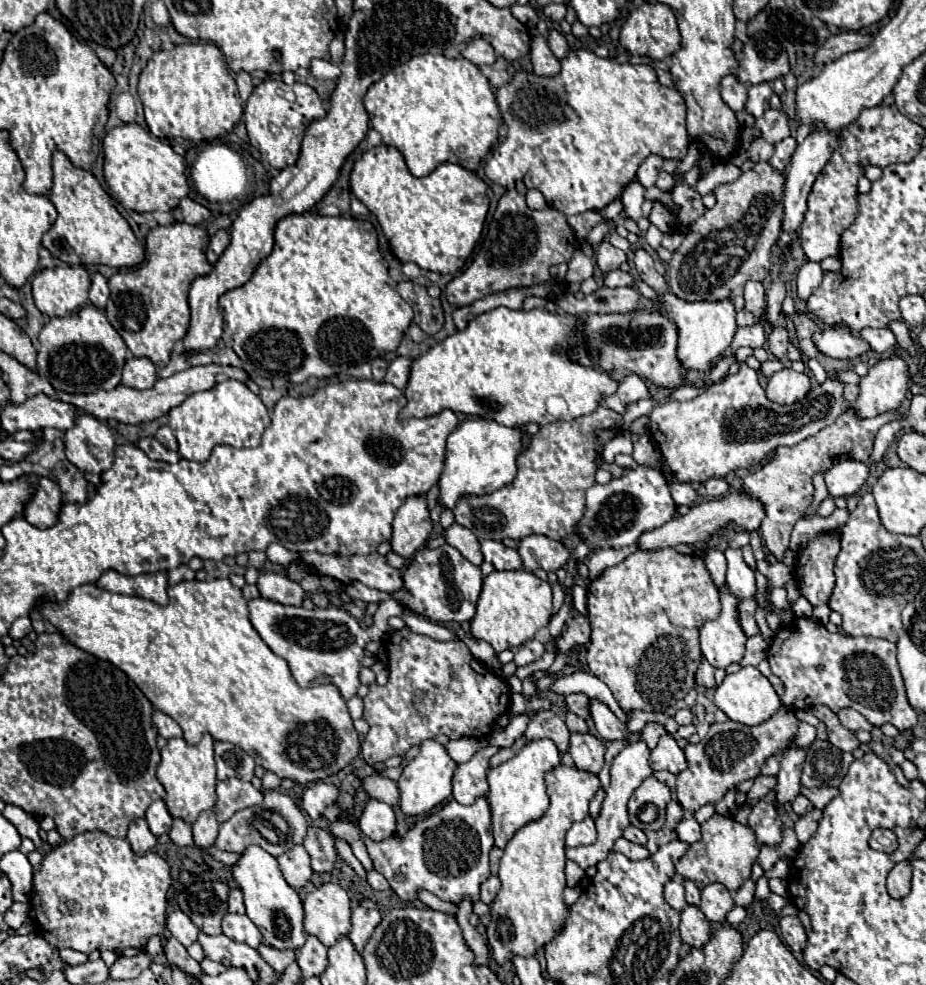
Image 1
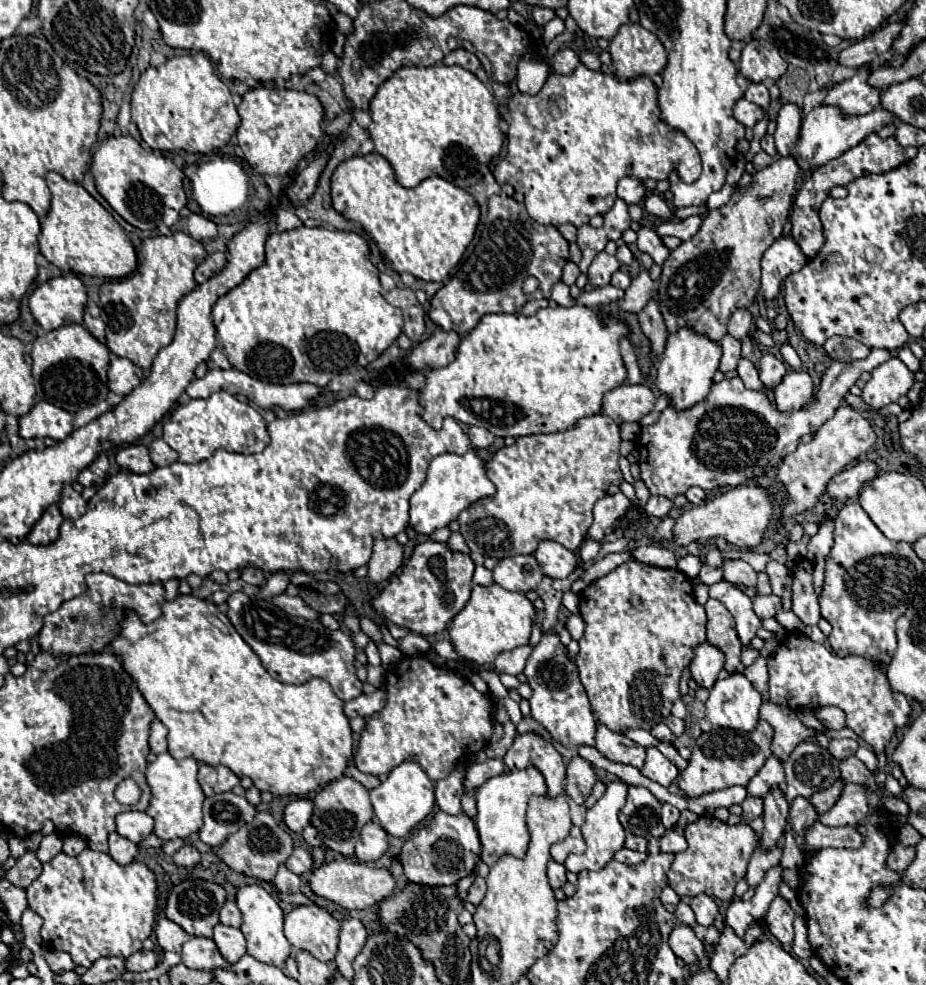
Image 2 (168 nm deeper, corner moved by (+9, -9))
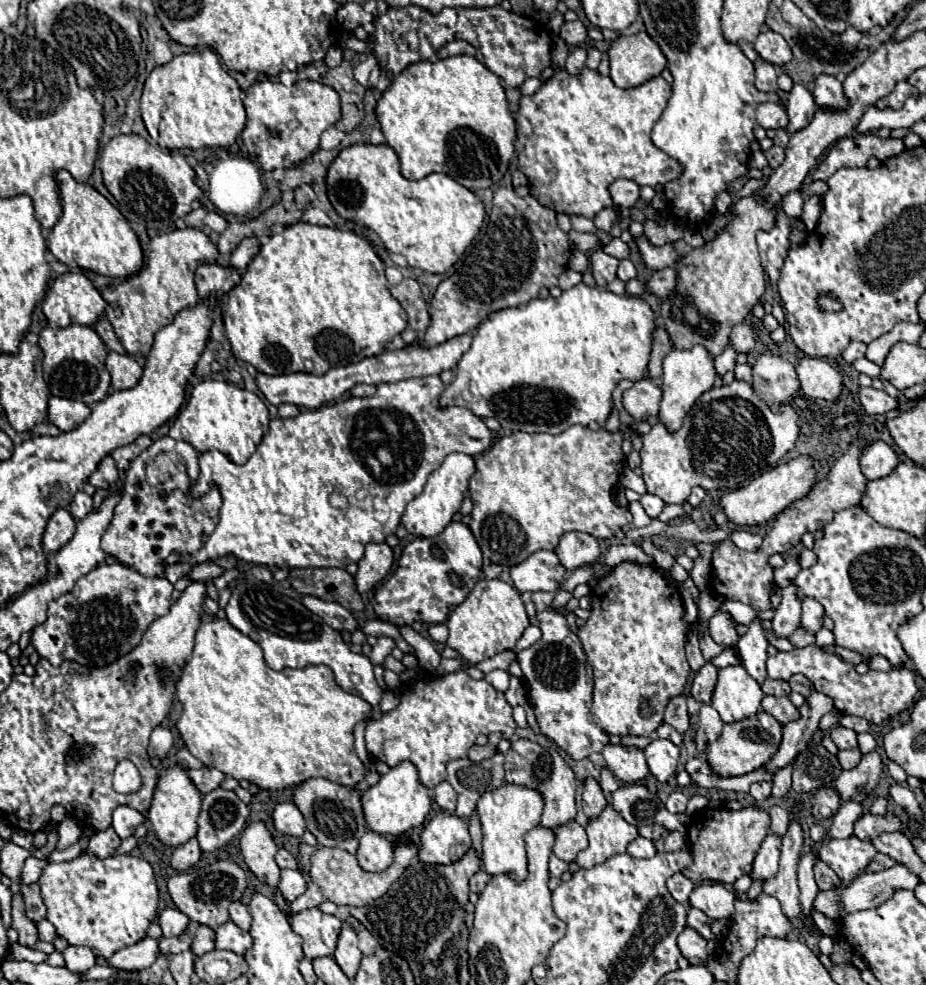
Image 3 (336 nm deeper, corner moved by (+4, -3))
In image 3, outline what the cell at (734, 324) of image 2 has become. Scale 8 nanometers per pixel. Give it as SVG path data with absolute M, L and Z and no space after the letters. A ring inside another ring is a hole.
M743 322L743 324L737 324L733 330L731 330L731 346L735 348L735 352L743 352L747 354L749 350L755 348L755 338L753 338L753 330Z

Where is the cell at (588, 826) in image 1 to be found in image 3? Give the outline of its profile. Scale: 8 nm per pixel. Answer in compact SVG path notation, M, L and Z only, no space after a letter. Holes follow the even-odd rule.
M569 822L555 832L553 854L563 862L575 862L577 852L587 848L587 834L577 822Z

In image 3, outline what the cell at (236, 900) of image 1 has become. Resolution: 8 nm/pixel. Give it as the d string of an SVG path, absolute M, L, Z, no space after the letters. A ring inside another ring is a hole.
M233 902L229 906L229 914L231 914L231 922L235 922L241 930L249 930L251 914L249 914L249 908L243 902Z

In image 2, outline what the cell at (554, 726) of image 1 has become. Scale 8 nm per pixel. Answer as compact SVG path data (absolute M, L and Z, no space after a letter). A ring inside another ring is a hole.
M536 732L518 734L514 744L510 746L510 750L504 756L504 764L510 770L524 768L524 766L536 766L544 774L550 796L564 792L564 788L562 788L562 782L566 778L564 758L552 746L552 742L544 740Z

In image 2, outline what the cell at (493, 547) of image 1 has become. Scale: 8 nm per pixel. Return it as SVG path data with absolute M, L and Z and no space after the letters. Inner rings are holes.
M510 556L496 564L492 570L494 582L506 590L528 592L544 578L534 556Z

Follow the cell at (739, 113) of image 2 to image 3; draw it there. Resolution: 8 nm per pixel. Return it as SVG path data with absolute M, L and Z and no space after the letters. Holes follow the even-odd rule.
M761 104L757 108L757 122L769 130L769 128L787 128L789 124L789 118L787 118L787 112L779 106L779 104Z

